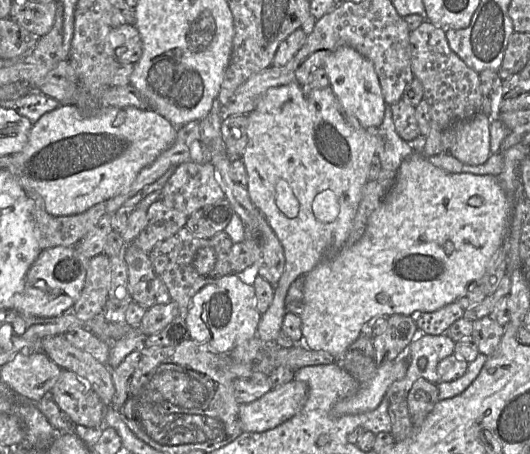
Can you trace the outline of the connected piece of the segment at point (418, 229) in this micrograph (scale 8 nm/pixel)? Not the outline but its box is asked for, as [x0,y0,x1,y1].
[299,152,511,416]

